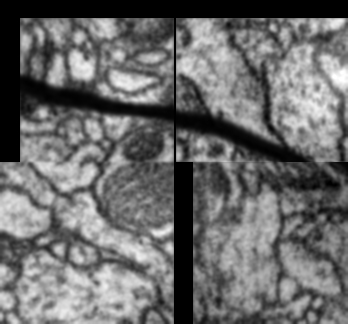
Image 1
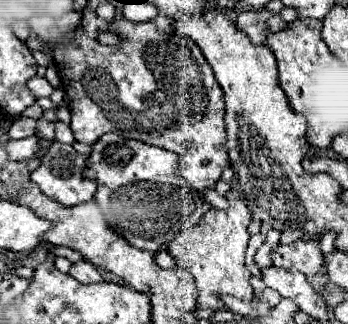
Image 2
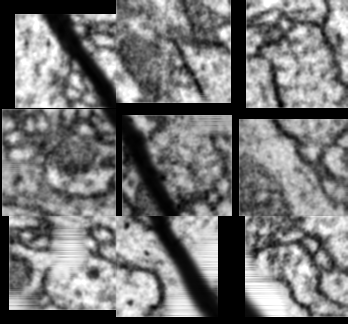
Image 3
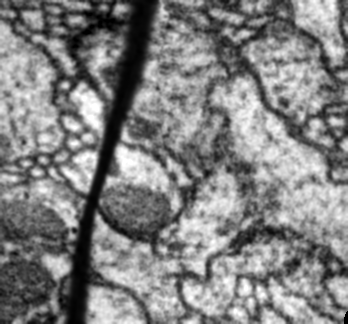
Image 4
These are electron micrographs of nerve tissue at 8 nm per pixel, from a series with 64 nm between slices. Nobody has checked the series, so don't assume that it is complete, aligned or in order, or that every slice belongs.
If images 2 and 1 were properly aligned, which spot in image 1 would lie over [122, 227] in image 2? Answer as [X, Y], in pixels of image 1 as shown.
[119, 210]

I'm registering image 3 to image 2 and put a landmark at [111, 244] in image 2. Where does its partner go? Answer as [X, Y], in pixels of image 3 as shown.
[116, 224]

